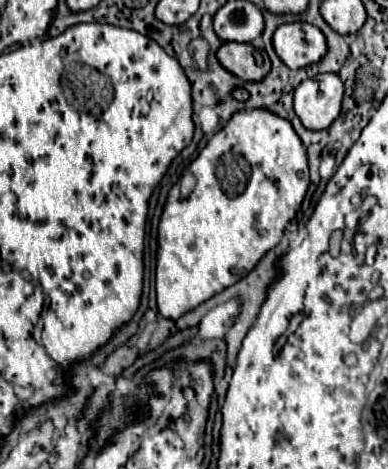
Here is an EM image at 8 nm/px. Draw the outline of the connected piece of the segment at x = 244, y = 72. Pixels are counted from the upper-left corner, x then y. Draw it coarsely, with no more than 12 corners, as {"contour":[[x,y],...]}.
{"contour":[[222,43],[218,61],[242,81],[262,81],[268,67],[248,43]]}

